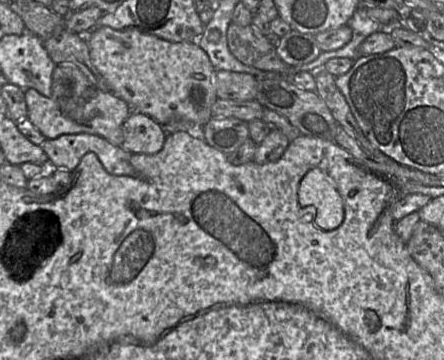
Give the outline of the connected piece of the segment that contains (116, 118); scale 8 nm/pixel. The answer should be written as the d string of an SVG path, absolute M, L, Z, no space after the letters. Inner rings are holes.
M72 63L55 66L50 97L29 88L25 91L25 99L27 118L46 139L55 139L64 134L86 133L100 136L115 146L121 146L124 142L124 123L132 113L131 107L111 92L106 93L96 88Z

